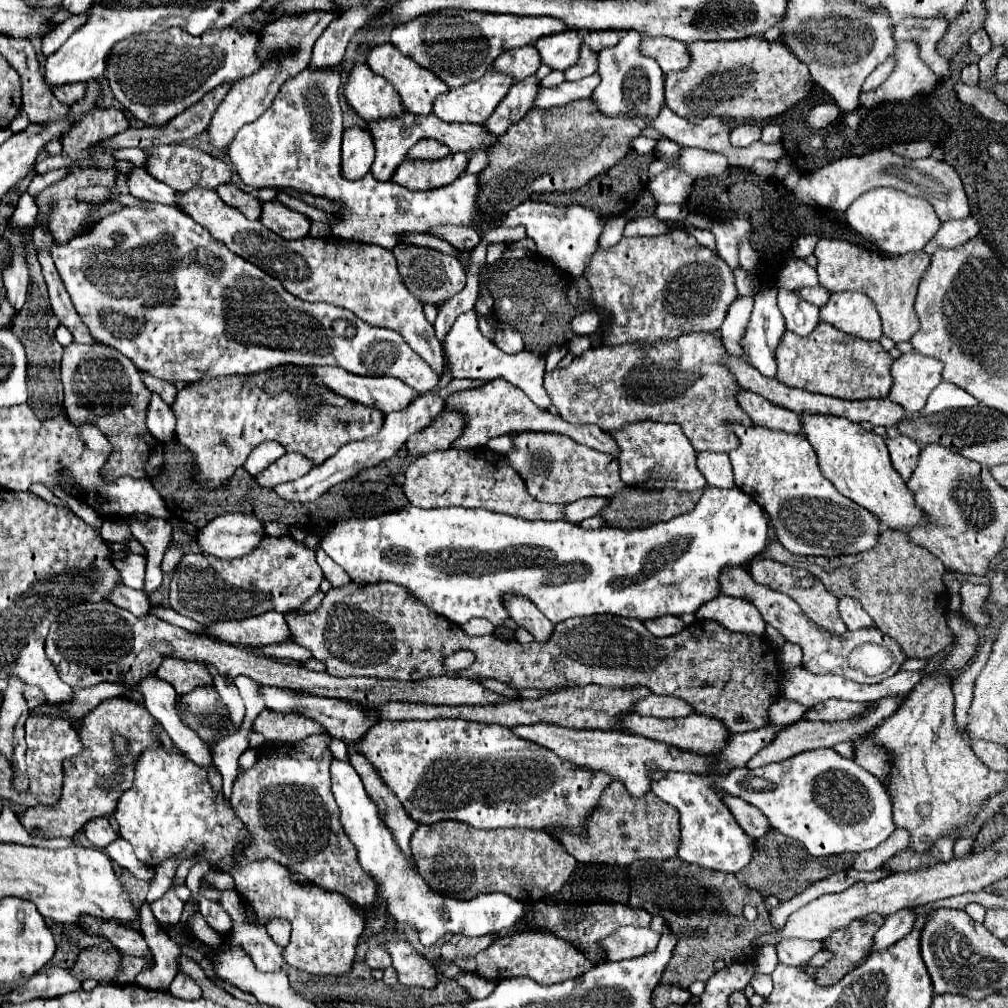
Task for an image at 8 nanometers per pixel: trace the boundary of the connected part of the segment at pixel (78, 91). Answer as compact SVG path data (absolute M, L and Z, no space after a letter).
M74 83L74 85L64 85L64 87L56 87L54 95L66 103L66 105L74 105L78 101L84 99L86 95L86 83Z

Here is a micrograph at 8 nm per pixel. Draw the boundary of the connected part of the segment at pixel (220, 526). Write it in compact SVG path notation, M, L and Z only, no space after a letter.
M226 513L216 517L194 535L200 549L218 559L236 559L248 555L262 537L262 521L252 515L238 513Z

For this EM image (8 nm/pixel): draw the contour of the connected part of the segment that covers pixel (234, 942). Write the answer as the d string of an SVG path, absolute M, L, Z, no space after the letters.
M204 881L204 889L220 893L218 903L232 919L232 929L228 931L228 935L224 935L224 943L228 947L240 947L246 955L250 955L252 963L262 973L280 971L284 967L284 957L282 957L284 949L270 939L264 925L246 921L246 911L240 895L236 895L234 889L224 889L224 891L214 889L208 881Z

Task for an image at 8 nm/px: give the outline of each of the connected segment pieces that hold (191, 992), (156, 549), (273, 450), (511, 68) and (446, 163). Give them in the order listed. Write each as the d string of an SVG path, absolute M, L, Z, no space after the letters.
M184 973L176 975L176 979L170 985L170 993L174 997L178 997L178 999L184 999L184 1001L198 1001L198 999L202 999L200 985L196 985L196 981L192 981L192 977L184 975Z
M134 517L128 519L134 537L146 547L148 564L146 565L144 591L151 594L151 588L160 587L163 581L161 570L164 551L170 545L170 533L172 525L166 519L150 519L148 523L138 523Z
M276 441L262 442L248 455L243 467L254 477L284 453L286 451L284 451L284 447L280 447L280 443Z
M534 45L520 47L516 51L504 51L504 55L500 55L500 59L496 59L494 63L496 71L504 75L512 75L514 81L534 75L538 67L540 67L540 55L536 53Z
M450 153L446 159L436 161L410 161L404 159L396 169L392 181L400 183L410 191L430 191L452 183L468 163L468 153Z

